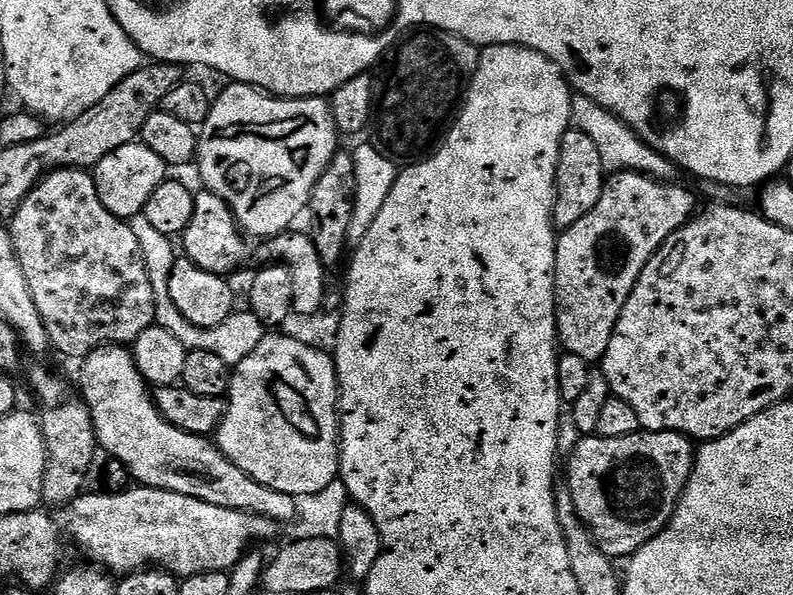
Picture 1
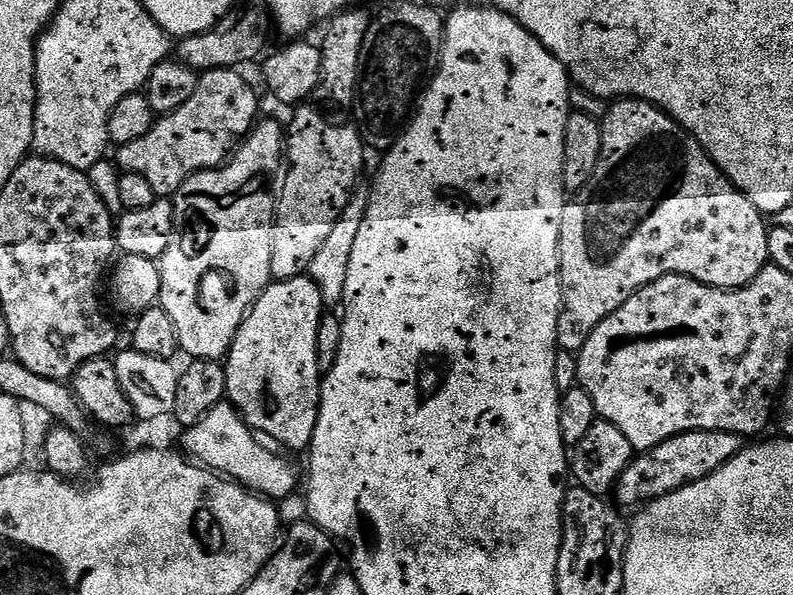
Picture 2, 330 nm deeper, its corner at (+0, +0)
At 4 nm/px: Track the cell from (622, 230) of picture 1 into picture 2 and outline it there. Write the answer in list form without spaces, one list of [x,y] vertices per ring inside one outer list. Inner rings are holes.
[[[620,98],[607,109],[607,112],[602,119],[600,129],[602,130],[602,154],[598,158],[598,166],[594,166],[594,174],[589,178],[589,180],[587,180],[587,182],[584,183],[583,188],[581,188],[579,192],[575,193],[575,195],[573,195],[571,199],[565,203],[564,213],[562,214],[562,226],[560,227],[560,285],[562,286],[562,302],[564,305],[560,311],[560,317],[558,318],[558,334],[556,335],[556,343],[561,349],[563,349],[563,351],[571,352],[573,354],[580,353],[582,346],[586,346],[586,342],[589,340],[590,334],[594,334],[594,330],[598,330],[598,326],[602,322],[606,322],[606,318],[610,318],[610,314],[614,314],[614,310],[618,310],[618,306],[625,304],[636,291],[640,288],[645,288],[645,286],[647,286],[650,282],[654,282],[658,278],[662,278],[663,276],[685,276],[686,278],[694,278],[698,282],[702,282],[711,288],[744,288],[750,282],[754,282],[754,278],[758,278],[760,271],[768,267],[770,263],[768,259],[769,225],[767,223],[764,224],[764,220],[766,220],[765,213],[756,209],[754,202],[750,202],[750,198],[746,198],[746,194],[739,192],[739,190],[736,189],[730,181],[728,181],[727,176],[725,176],[724,173],[720,171],[720,167],[717,166],[713,160],[711,160],[708,153],[705,152],[704,147],[700,145],[700,143],[698,143],[698,141],[695,140],[695,138],[693,138],[693,136],[689,134],[689,132],[685,130],[673,116],[667,116],[660,108],[656,108],[654,105],[648,104],[645,100]]]

